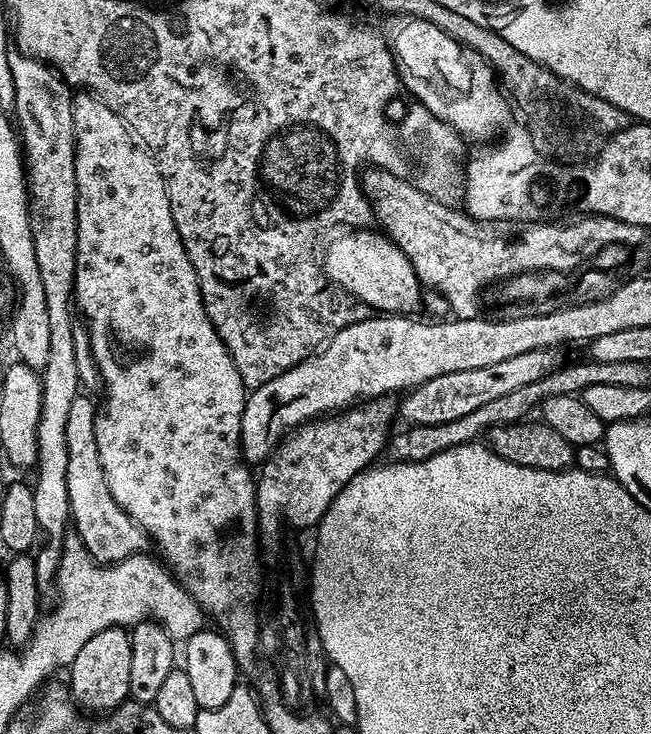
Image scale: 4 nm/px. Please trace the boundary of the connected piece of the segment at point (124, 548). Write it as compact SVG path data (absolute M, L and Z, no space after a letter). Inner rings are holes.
M81 394L76 397L70 410L70 422L66 426L66 446L68 447L68 465L66 466L66 490L70 502L71 527L75 535L84 543L84 548L92 555L97 564L116 564L131 556L147 553L150 537L132 521L130 514L114 502L110 486L106 486L106 474L98 458L96 441L97 405L92 405Z

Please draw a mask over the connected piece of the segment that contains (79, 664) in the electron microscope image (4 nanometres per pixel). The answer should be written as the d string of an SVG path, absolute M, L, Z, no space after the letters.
M107 628L94 634L70 666L70 696L85 713L107 714L129 699L131 635L125 629Z

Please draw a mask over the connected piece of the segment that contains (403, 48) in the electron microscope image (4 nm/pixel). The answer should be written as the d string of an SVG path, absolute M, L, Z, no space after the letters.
M408 18L403 22L392 40L390 36L390 47L406 92L465 141L490 139L513 112L492 65L428 20Z

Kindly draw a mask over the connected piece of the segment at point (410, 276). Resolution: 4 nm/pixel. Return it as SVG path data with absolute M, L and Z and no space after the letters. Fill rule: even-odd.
M348 230L345 236L332 240L322 255L325 276L340 288L345 288L361 304L380 314L412 314L422 304L422 285L414 266L402 254L398 245L387 236L368 230Z

